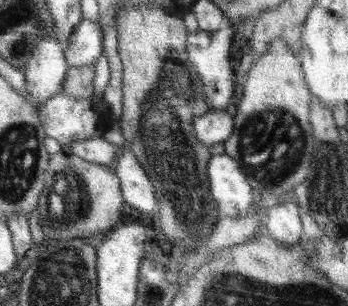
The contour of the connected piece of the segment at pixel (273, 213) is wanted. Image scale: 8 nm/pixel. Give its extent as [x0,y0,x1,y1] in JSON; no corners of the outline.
[266,201,304,248]

